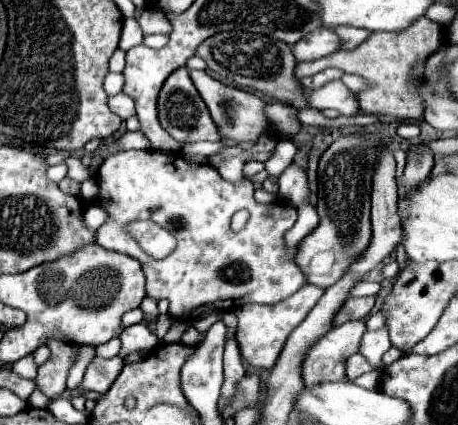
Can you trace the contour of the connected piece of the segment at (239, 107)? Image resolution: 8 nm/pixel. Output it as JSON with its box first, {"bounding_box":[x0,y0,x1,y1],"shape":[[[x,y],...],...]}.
{"bounding_box":[190,70,270,142],"shape":[[[192,70],[190,78],[192,78],[196,90],[200,92],[202,100],[206,102],[206,106],[208,106],[208,110],[212,114],[212,120],[218,124],[218,130],[220,130],[222,138],[230,138],[234,142],[256,142],[262,134],[270,132],[268,120],[266,120],[264,110],[262,110],[266,102],[262,98],[258,98],[258,96],[254,96],[250,92],[226,86],[226,84],[210,78],[202,70]]]}

